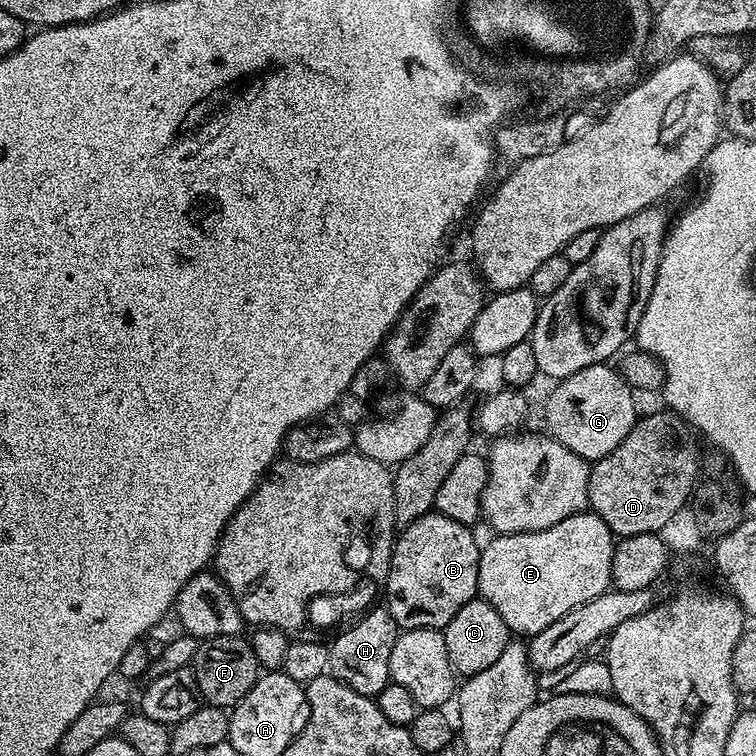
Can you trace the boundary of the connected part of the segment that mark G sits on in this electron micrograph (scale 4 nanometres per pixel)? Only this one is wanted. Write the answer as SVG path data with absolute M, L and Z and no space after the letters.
M611 363L586 366L586 370L578 370L578 374L570 374L553 388L556 389L549 394L548 401L544 404L544 420L548 423L547 435L553 436L555 440L562 442L562 446L566 446L566 450L574 450L574 454L578 454L589 462L606 458L606 454L610 454L610 450L614 450L614 446L618 446L622 438L630 434L630 430L638 419L637 393Z

